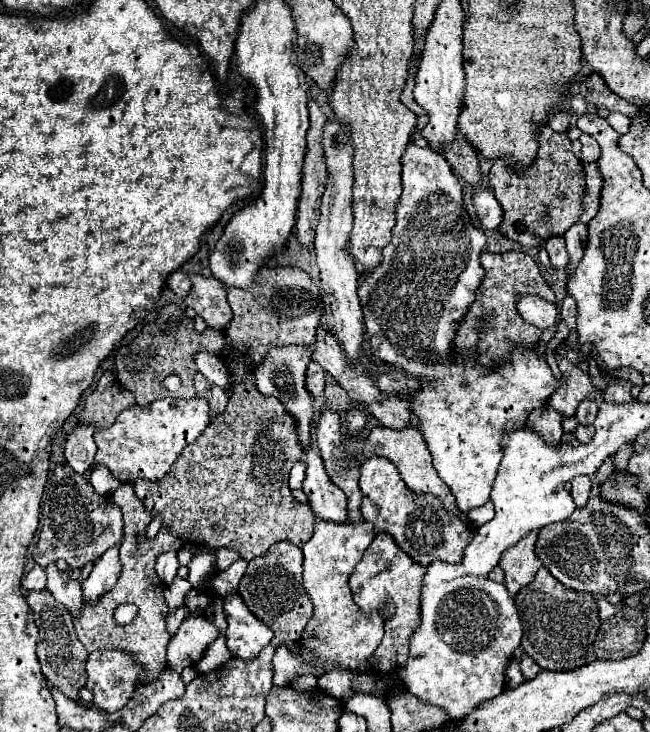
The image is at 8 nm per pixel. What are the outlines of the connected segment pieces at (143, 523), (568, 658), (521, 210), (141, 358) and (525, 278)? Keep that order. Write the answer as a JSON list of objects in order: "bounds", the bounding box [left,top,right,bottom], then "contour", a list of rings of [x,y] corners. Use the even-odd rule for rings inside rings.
[{"bounds":[74,483,182,685],"contour":[[[124,483],[114,495],[114,503],[122,509],[124,515],[124,541],[120,545],[120,561],[122,561],[122,575],[112,591],[102,595],[102,599],[96,605],[84,603],[82,617],[74,619],[76,635],[84,643],[88,653],[104,651],[104,649],[118,649],[126,651],[128,655],[134,655],[134,661],[142,665],[142,679],[138,679],[138,685],[152,683],[162,673],[160,669],[166,665],[166,645],[170,641],[170,635],[166,631],[164,617],[168,613],[168,603],[164,599],[164,583],[158,579],[154,565],[156,557],[166,551],[180,551],[182,539],[174,537],[168,527],[162,527],[154,539],[146,537],[146,529],[150,525],[150,513],[146,511],[144,503],[136,497],[130,483]],[[122,603],[132,603],[138,607],[138,613],[130,625],[118,625],[114,621],[114,609]]]},{"bounds":[514,567,600,671],"contour":[[[542,567],[534,581],[518,591],[514,603],[524,625],[522,647],[542,669],[572,671],[598,659],[594,653],[594,639],[598,635],[600,619],[594,595],[564,587],[548,573],[546,567]]]},{"bounds":[490,125,585,247],"contour":[[[548,125],[538,129],[538,153],[528,169],[516,169],[514,163],[496,159],[490,167],[490,185],[504,209],[498,233],[524,247],[538,247],[552,235],[562,237],[582,215],[582,195],[585,191],[582,166],[580,159],[572,153],[568,135],[556,133]]]},{"bounds":[114,305,226,407],"contour":[[[166,305],[166,309],[156,319],[156,335],[148,333],[148,329],[136,333],[132,341],[124,341],[118,345],[114,353],[116,373],[118,381],[136,397],[136,403],[146,407],[156,399],[164,399],[170,395],[162,387],[162,379],[168,375],[178,375],[182,381],[180,397],[190,399],[196,395],[194,391],[194,375],[198,373],[194,357],[200,351],[206,351],[210,355],[220,355],[222,347],[226,345],[224,333],[216,329],[206,329],[204,333],[196,333],[194,321],[186,317],[186,313],[178,305]]]},{"bounds":[454,251,556,367],"contour":[[[508,251],[508,253],[482,253],[482,267],[486,269],[486,279],[476,291],[478,299],[468,309],[466,319],[458,329],[458,337],[454,345],[458,351],[470,355],[478,353],[478,363],[484,367],[492,367],[496,361],[504,361],[506,355],[514,345],[536,347],[540,341],[542,331],[530,323],[526,323],[516,311],[516,297],[518,295],[540,295],[548,301],[556,301],[554,291],[542,279],[536,261],[522,253],[522,251]]]}]

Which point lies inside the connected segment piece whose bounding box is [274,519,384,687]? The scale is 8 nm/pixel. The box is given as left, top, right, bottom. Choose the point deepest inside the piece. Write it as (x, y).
(340, 634)

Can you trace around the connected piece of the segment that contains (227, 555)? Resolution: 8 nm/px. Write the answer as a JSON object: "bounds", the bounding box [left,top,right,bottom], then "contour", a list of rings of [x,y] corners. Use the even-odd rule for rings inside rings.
{"bounds":[216,549,240,571],"contour":[[[216,549],[216,571],[228,569],[238,559],[240,559],[240,555],[232,549]]]}

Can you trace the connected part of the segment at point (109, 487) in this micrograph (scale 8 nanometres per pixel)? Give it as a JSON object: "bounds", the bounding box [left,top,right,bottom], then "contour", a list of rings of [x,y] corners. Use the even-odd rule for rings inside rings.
{"bounds":[88,467,122,495],"contour":[[[96,467],[88,477],[88,481],[92,483],[94,491],[98,491],[98,495],[114,493],[122,485],[118,483],[118,479],[114,479],[114,475],[110,475],[110,471],[106,471],[106,467]]]}

